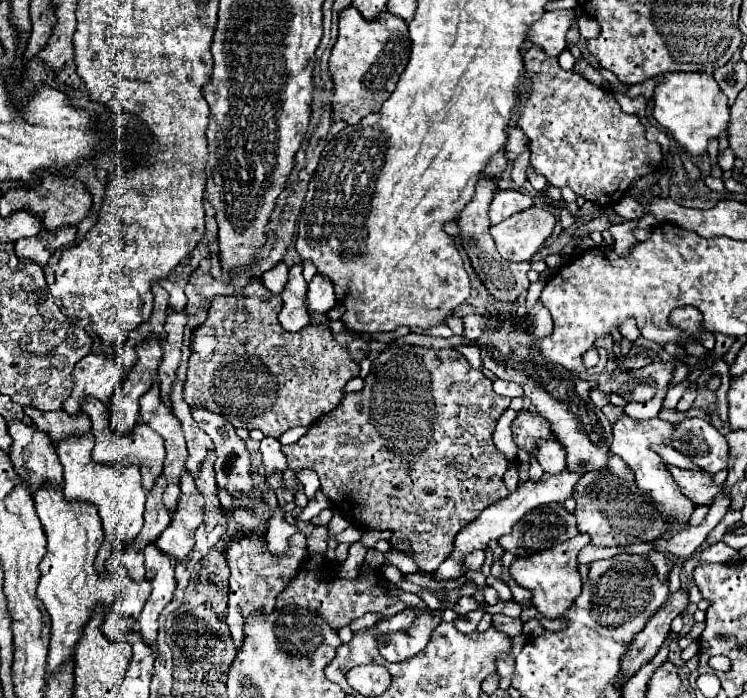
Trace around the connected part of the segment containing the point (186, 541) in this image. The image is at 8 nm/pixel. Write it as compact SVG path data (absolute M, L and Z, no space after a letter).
M189 472L181 478L181 496L177 508L173 512L173 520L163 530L163 534L155 540L159 550L165 550L175 560L187 560L191 546L195 544L193 534L197 526L203 522L203 496L195 488L193 476Z

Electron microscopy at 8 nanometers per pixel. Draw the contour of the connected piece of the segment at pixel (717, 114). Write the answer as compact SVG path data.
M665 72L663 80L657 82L653 90L653 118L667 128L667 132L685 148L685 152L691 156L701 156L707 150L709 140L727 130L727 96L707 72Z

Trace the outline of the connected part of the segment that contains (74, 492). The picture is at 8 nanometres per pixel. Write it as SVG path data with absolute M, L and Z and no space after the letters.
M91 432L81 436L67 436L59 442L57 454L65 470L65 484L63 492L67 500L83 500L89 504L95 504L99 510L99 518L103 524L105 540L97 552L95 568L97 572L105 574L105 562L113 554L113 544L129 544L133 538L137 538L141 526L143 526L143 506L145 506L145 488L141 484L139 466L115 466L115 464L97 464L91 458L91 450L95 446L95 438Z

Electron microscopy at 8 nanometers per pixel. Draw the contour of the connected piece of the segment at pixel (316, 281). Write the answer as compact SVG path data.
M315 274L313 280L309 282L309 292L307 292L307 310L309 312L329 312L337 304L335 288L329 278Z

